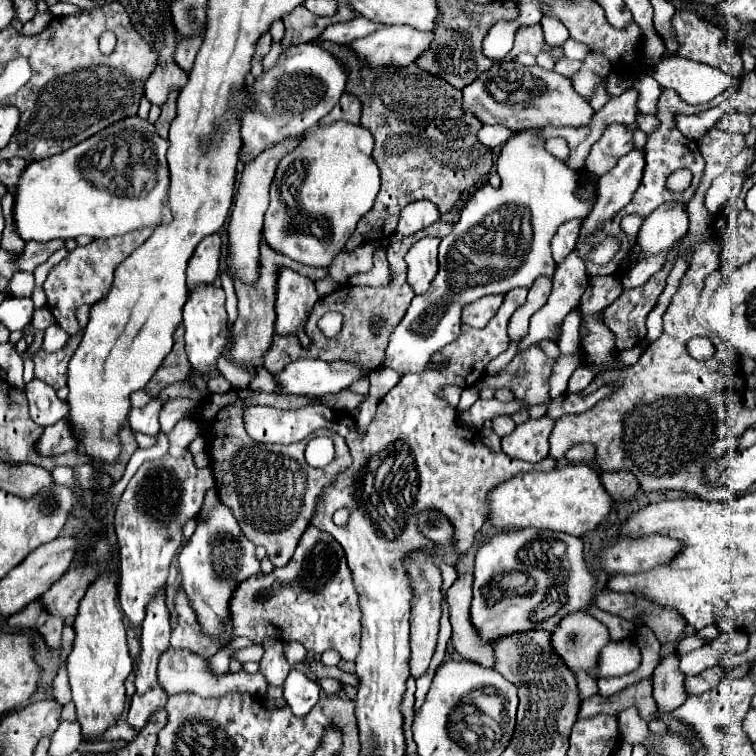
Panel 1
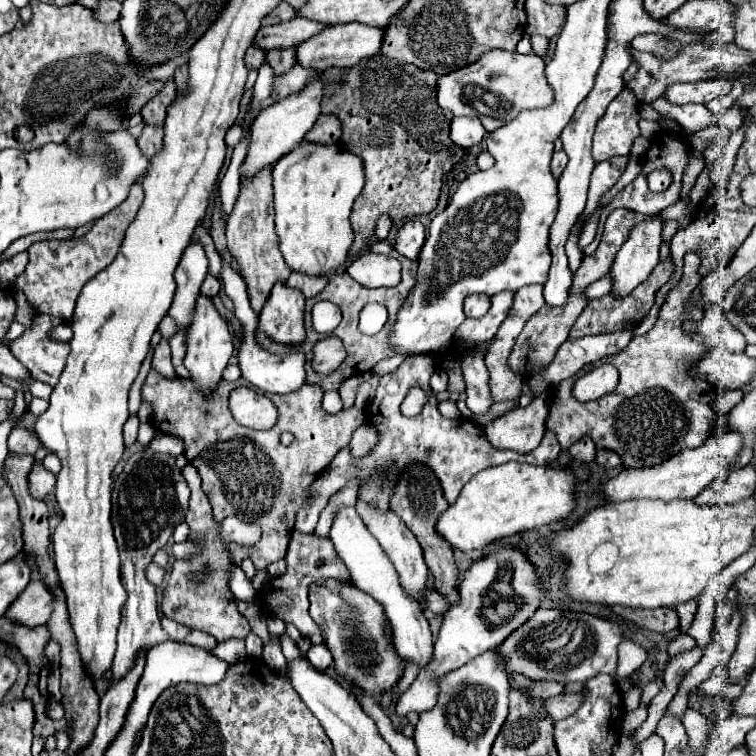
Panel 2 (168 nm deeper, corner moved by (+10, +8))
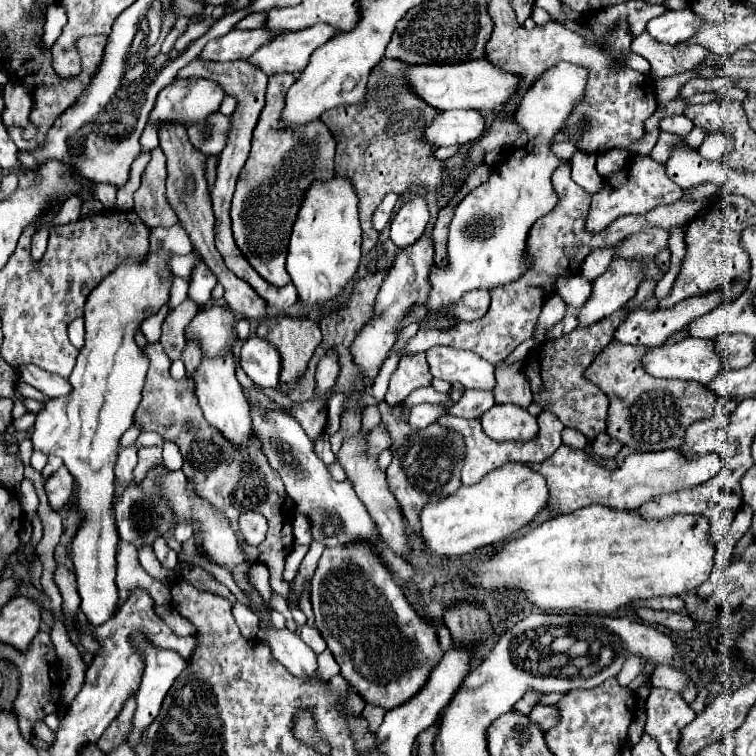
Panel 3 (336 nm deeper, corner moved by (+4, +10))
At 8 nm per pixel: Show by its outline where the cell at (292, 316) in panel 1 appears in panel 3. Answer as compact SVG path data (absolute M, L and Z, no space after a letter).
M264 319L258 329L256 335L260 335L260 339L276 345L278 353L280 353L280 365L282 365L282 373L280 373L280 389L290 393L296 383L300 381L300 377L304 375L308 361L312 359L316 347L320 345L322 337L320 337L320 329L316 323L312 323L310 319Z

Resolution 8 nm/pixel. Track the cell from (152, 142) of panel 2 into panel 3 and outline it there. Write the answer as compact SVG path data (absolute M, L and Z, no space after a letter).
M160 147L152 151L152 159L142 173L142 185L134 193L134 211L148 227L172 227L178 223L166 199L166 157Z

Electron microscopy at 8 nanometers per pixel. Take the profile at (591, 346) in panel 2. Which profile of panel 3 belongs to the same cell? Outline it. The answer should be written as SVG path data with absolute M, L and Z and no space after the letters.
M734 283L730 285L728 291L724 293L708 293L708 295L700 295L700 297L690 297L688 301L682 301L680 305L672 307L672 309L638 309L638 311L632 311L622 323L620 327L616 329L614 333L614 339L622 341L622 343L630 343L630 345L644 345L644 347L656 347L656 345L662 345L666 343L666 339L670 335L674 335L676 331L682 331L692 319L712 311L714 307L718 307L722 301L734 301L738 295L742 293L742 285L740 283Z

